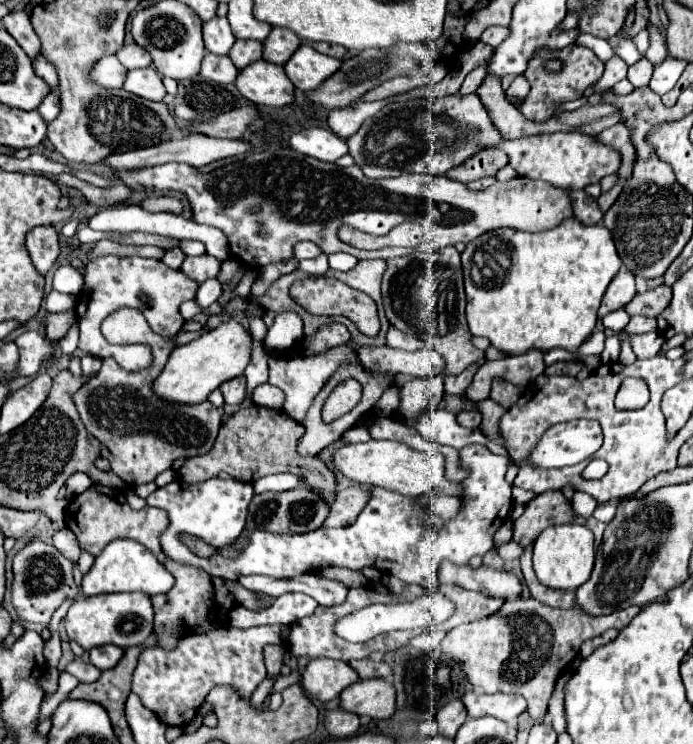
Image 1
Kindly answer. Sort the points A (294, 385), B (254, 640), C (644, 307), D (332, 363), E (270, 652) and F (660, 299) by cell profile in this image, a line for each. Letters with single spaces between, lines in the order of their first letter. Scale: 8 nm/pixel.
A D
B
C F
E

